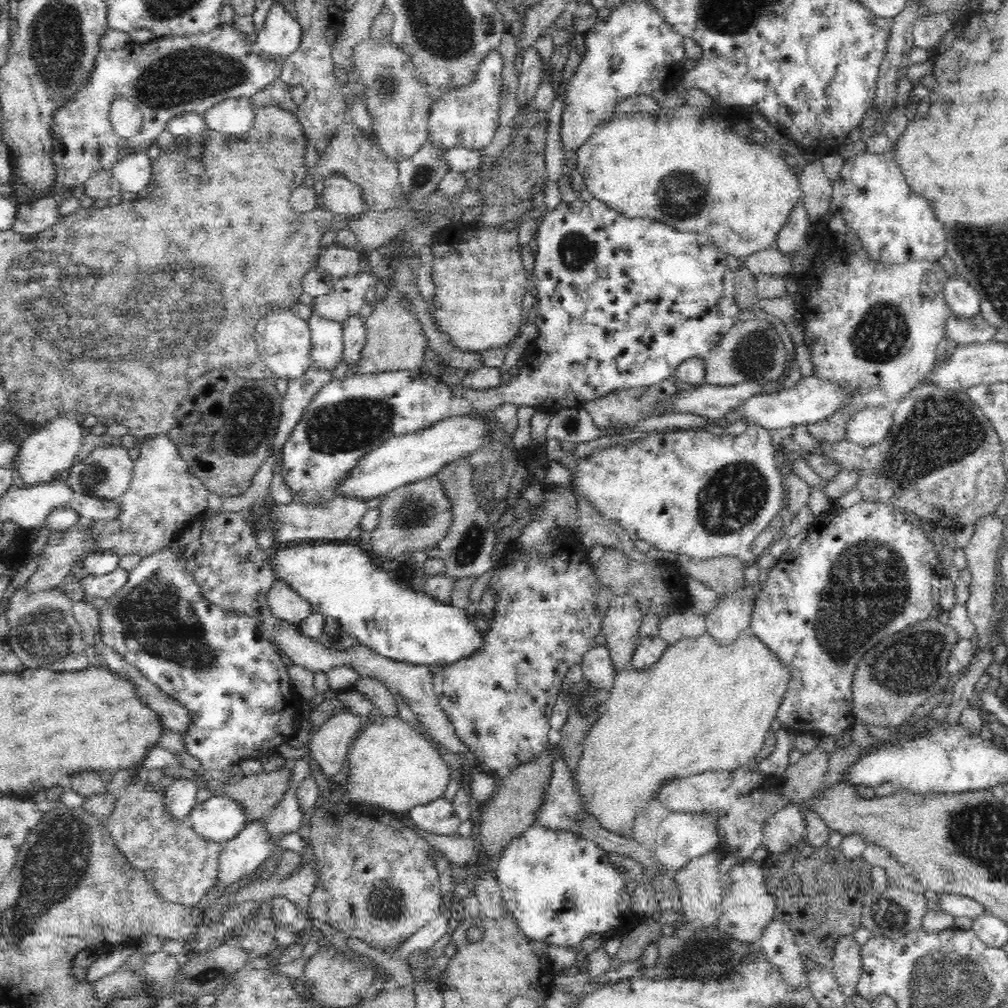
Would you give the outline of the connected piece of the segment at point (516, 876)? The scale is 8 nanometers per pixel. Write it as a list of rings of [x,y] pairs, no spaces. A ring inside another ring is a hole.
[[[531,825],[530,828],[526,828],[522,834],[518,834],[516,838],[512,838],[512,840],[504,846],[504,850],[500,856],[498,856],[496,864],[501,893],[503,900],[505,900],[505,904],[507,904],[507,910],[514,918],[516,918],[520,929],[529,940],[544,940],[549,942],[550,945],[574,948],[585,938],[594,936],[594,934],[603,936],[606,932],[610,930],[618,930],[618,928],[626,933],[629,931],[628,928],[631,924],[636,925],[640,922],[640,918],[637,915],[634,915],[633,910],[631,910],[628,904],[630,894],[626,893],[626,889],[624,889],[625,882],[624,879],[622,879],[622,875],[620,875],[618,870],[606,861],[606,855],[604,855],[604,852],[605,850],[600,848],[596,843],[590,842],[589,840],[582,838],[580,835],[568,831],[552,830],[550,828],[534,825]]]

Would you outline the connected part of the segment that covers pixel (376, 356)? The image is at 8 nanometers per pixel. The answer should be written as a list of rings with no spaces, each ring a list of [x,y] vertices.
[[[396,289],[388,294],[381,294],[374,311],[365,318],[366,342],[360,350],[360,358],[356,360],[356,364],[352,364],[352,374],[421,371],[427,337],[423,334],[419,321],[409,311],[409,305],[403,294]]]

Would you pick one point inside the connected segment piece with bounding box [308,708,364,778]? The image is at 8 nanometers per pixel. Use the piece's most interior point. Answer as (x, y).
(329, 745)

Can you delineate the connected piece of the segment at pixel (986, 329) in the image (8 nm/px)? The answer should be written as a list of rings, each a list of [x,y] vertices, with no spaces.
[[[976,312],[969,319],[952,314],[945,327],[945,336],[953,338],[959,345],[990,342],[997,329],[985,319],[981,312]]]

